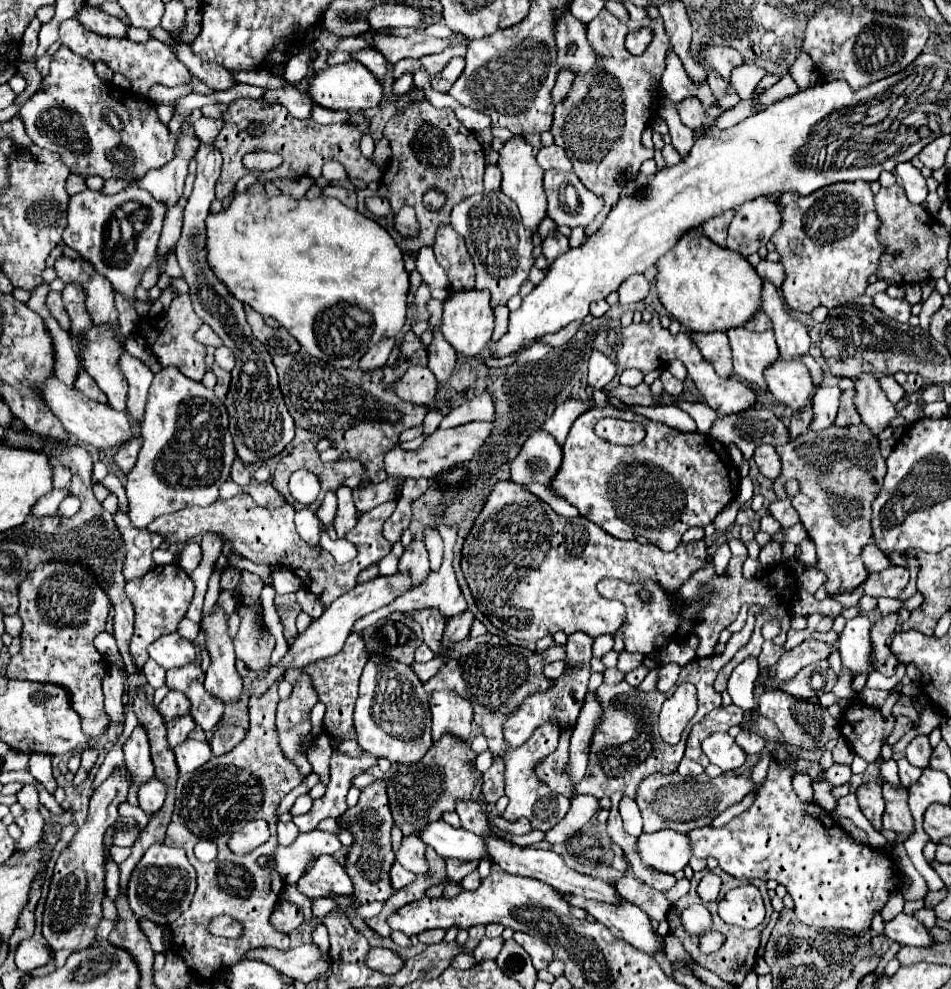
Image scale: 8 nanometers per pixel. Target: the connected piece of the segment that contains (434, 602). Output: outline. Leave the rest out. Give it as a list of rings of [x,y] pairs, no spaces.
[[[439,525],[439,533],[445,541],[445,559],[443,559],[443,565],[439,571],[429,571],[429,577],[427,581],[423,581],[423,585],[417,585],[413,587],[409,593],[405,593],[403,597],[395,599],[391,605],[383,607],[383,609],[377,609],[365,617],[361,617],[359,621],[355,621],[353,625],[353,631],[355,633],[361,633],[365,627],[373,625],[375,621],[379,621],[381,617],[387,617],[391,611],[407,611],[407,609],[425,609],[425,607],[431,607],[431,609],[439,609],[445,617],[455,617],[459,613],[463,613],[467,609],[467,603],[465,603],[465,597],[461,593],[461,587],[457,583],[457,577],[455,577],[455,571],[453,571],[453,545],[457,541],[457,533],[459,533],[459,525]]]

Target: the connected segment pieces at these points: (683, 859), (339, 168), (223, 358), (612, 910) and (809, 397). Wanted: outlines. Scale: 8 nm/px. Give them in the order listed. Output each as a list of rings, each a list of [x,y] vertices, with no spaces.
[[[673,829],[641,833],[637,837],[637,853],[645,865],[661,873],[683,871],[691,859],[687,837]]]
[[[329,161],[322,167],[322,176],[327,181],[345,181],[347,179],[347,173],[343,171],[343,165],[335,163],[335,161]]]
[[[225,345],[217,347],[217,349],[215,349],[215,363],[217,363],[219,367],[223,367],[225,371],[231,371],[233,365],[235,365],[235,357],[233,357],[231,349],[227,349]]]
[[[563,893],[563,897],[567,897],[567,901],[573,907],[587,909],[587,913],[593,915],[599,923],[607,925],[607,929],[611,929],[611,933],[615,933],[615,937],[631,943],[639,951],[647,953],[649,957],[655,957],[657,951],[661,951],[665,955],[665,937],[659,935],[657,931],[653,931],[653,925],[651,925],[651,919],[647,917],[647,913],[643,913],[633,903],[623,901],[619,907],[613,907],[609,903],[589,901],[589,899],[583,899],[577,895]]]
[[[777,359],[765,371],[765,381],[775,399],[787,405],[791,411],[799,411],[807,405],[813,405],[817,387],[803,361]]]

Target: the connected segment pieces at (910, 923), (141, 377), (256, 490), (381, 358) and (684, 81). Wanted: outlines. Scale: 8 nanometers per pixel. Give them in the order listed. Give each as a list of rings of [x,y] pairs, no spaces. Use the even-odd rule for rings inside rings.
[[[903,911],[895,919],[885,921],[885,935],[901,945],[915,945],[915,947],[931,945],[931,937],[927,929],[915,917]]]
[[[123,349],[123,357],[119,359],[119,369],[125,373],[128,383],[127,413],[133,419],[141,419],[145,411],[145,401],[147,401],[147,391],[153,381],[151,369],[137,357],[129,355],[127,349]]]
[[[271,483],[247,485],[245,491],[253,497],[253,501],[259,507],[265,507],[265,509],[279,509],[279,507],[283,507],[287,503],[287,499],[283,495],[279,495]]]
[[[389,339],[379,341],[379,345],[371,347],[371,349],[363,355],[363,359],[359,361],[359,369],[361,369],[361,371],[371,371],[371,369],[383,367],[383,365],[387,363],[387,359],[389,359],[389,353],[391,353],[393,345],[395,345],[395,341],[389,341]]]
[[[673,49],[667,53],[665,71],[661,75],[661,89],[663,95],[669,97],[671,101],[681,101],[683,97],[697,95],[697,97],[705,97],[706,110],[711,106],[717,106],[717,100],[707,83],[699,89],[691,83],[691,77],[683,69],[681,59]]]

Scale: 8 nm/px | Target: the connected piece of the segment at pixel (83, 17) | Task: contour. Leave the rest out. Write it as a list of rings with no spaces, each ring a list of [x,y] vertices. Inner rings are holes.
[[[85,5],[79,13],[77,19],[91,31],[103,35],[103,37],[127,37],[127,25],[113,15],[103,13],[97,7],[89,7]]]

